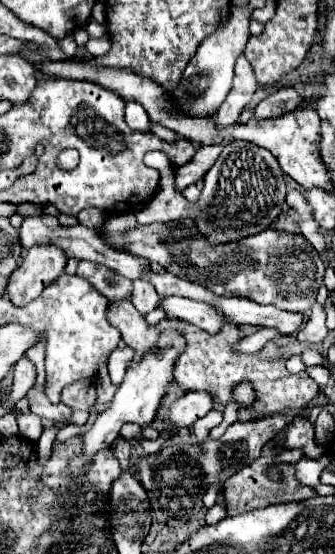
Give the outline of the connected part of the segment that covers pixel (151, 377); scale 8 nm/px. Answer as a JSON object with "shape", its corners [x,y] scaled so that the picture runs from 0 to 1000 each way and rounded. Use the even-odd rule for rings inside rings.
{"shape":[[[487,596],[475,603],[469,621],[421,646],[421,650],[397,650],[391,661],[379,664],[379,675],[367,682],[367,693],[355,697],[343,718],[331,722],[331,736],[313,740],[307,747],[296,747],[278,762],[278,769],[266,773],[266,780],[248,787],[254,809],[248,819],[230,823],[212,834],[212,845],[248,845],[248,834],[266,830],[284,816],[331,805],[331,798],[343,798],[355,791],[355,776],[373,762],[403,762],[427,773],[451,769],[451,762],[463,758],[469,740],[487,729],[487,718],[504,704],[504,697],[516,693],[516,664],[522,664],[522,650],[534,646],[534,639],[546,635],[546,628],[558,625],[546,599],[540,596]]]}

